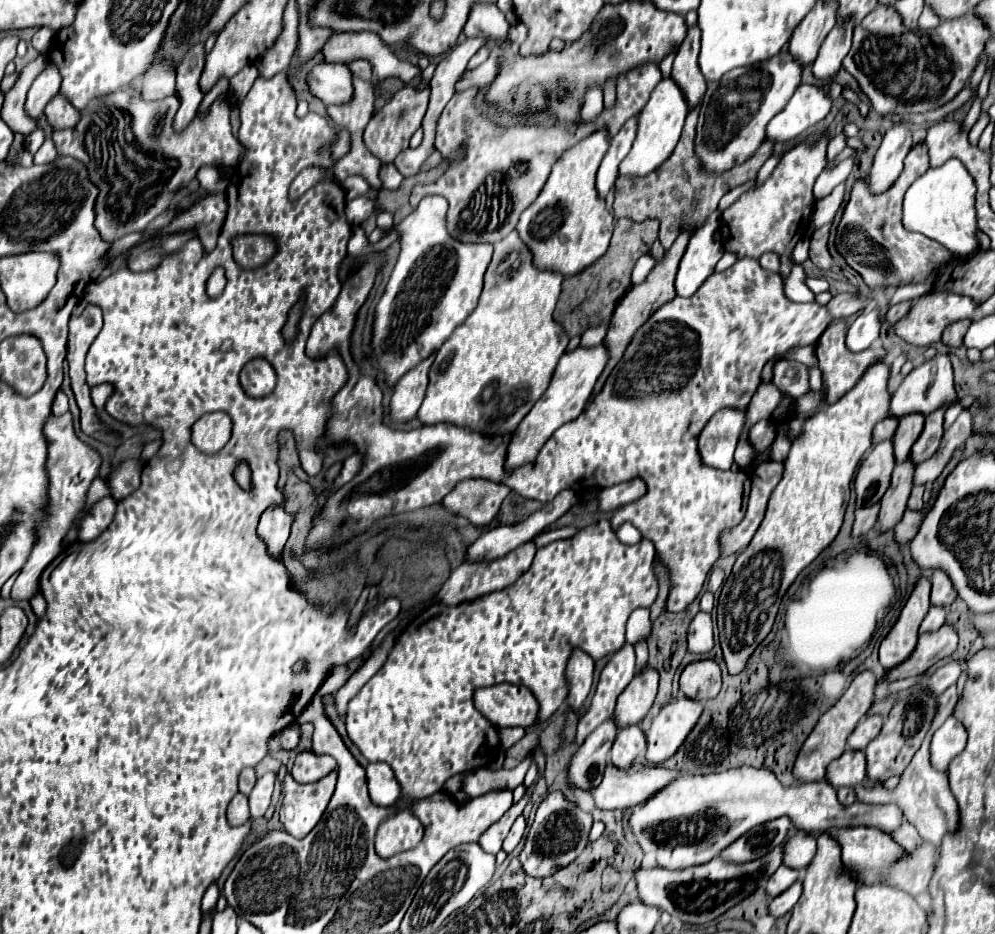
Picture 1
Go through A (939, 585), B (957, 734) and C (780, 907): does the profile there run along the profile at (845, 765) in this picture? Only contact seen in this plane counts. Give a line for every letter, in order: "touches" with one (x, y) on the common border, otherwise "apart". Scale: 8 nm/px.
A: apart
B: apart
C: apart

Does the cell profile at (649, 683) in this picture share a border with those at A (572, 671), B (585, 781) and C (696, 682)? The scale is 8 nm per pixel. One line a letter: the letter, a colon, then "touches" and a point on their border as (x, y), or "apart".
A: apart
B: touches (616, 722)
C: apart

